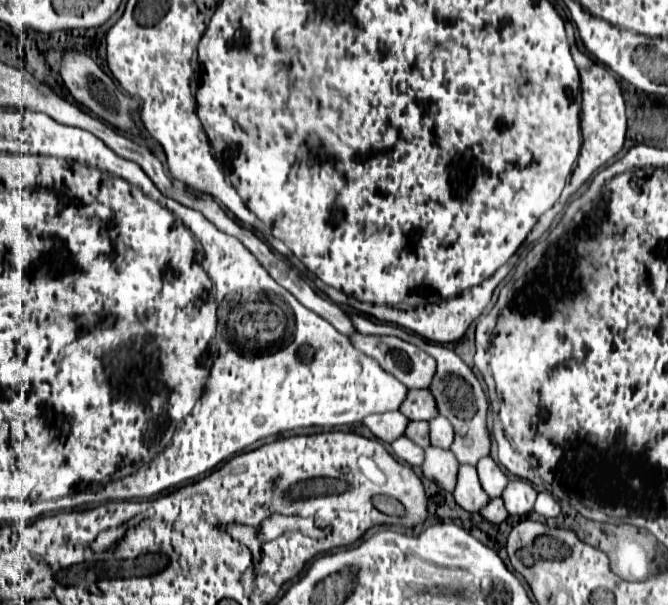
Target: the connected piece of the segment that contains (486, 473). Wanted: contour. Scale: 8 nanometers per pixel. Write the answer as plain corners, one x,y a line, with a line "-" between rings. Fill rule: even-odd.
490,457
480,459
476,469
478,469
478,477
480,477
480,483
482,483
482,489
490,497
500,497
504,487
508,485
506,473
502,473
502,469

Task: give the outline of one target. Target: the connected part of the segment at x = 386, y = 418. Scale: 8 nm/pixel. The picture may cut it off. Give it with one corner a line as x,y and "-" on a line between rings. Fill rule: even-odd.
388,411
388,413
368,415
362,423
372,431
372,435
376,439
380,439
384,443
392,443
394,439
404,435
408,419
400,411

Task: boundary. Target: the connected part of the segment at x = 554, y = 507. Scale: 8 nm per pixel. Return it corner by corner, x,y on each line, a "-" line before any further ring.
540,491
538,497
536,497
536,503
534,503
534,511
536,511
538,515
550,519
550,517
558,517
560,505
558,505
558,501
556,501
550,493

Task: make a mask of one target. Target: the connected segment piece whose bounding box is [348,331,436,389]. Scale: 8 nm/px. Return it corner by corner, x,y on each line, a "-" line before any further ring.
358,331
352,333
348,339
350,339
350,343
352,343
358,351
362,351
362,353
366,353
368,357
376,359
384,371
392,373
392,375
394,375
398,381
402,381
408,389
426,389
426,387
430,385
432,375
434,375
434,371
436,371
436,361
434,361
428,353
424,353
422,349
418,349
416,345
406,343
406,341
398,339
398,337
364,335
364,333
358,333

